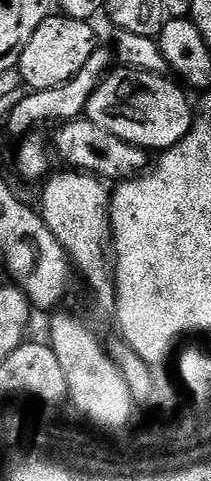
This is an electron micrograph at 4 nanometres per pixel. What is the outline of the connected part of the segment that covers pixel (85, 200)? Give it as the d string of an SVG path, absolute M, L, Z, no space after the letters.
M63 170L57 171L55 174L49 175L43 181L44 189L40 192L40 204L38 203L38 211L40 217L46 222L46 226L50 228L50 234L54 234L54 238L58 238L58 242L62 246L62 250L66 250L68 261L71 262L73 269L82 279L88 283L88 288L100 300L115 301L116 298L116 282L114 279L114 268L110 263L110 245L112 242L112 197L110 188L105 181L99 176L94 176L79 170Z

